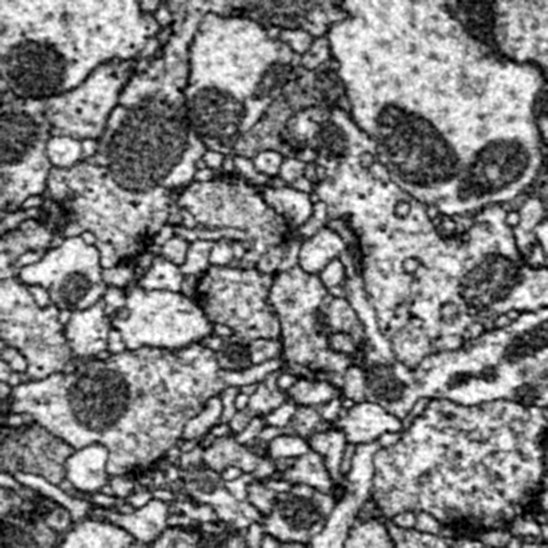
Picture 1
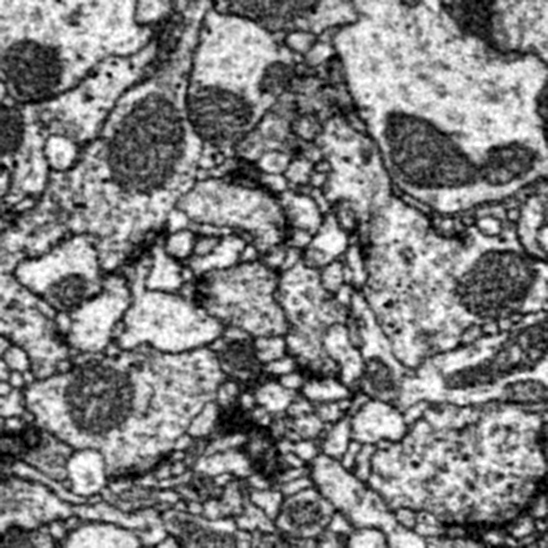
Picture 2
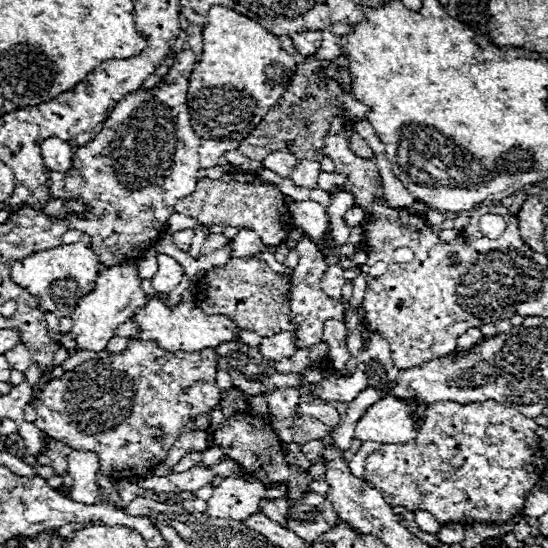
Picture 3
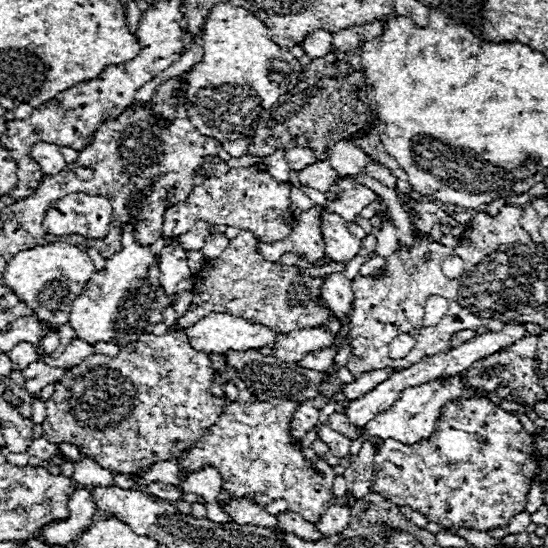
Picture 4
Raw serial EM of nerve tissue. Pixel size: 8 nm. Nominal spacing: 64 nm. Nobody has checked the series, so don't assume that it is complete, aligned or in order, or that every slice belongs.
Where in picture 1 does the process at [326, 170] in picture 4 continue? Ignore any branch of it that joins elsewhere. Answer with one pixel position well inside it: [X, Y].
[292, 169]

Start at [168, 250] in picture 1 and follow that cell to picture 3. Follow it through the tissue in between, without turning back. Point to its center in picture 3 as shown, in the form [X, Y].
[183, 239]

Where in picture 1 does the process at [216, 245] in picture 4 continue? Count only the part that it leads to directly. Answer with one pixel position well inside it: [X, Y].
[197, 262]

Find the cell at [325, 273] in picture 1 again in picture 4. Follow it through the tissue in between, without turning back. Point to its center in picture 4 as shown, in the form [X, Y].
[337, 292]

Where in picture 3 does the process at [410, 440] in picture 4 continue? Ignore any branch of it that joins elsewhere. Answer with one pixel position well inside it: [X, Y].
[389, 420]

